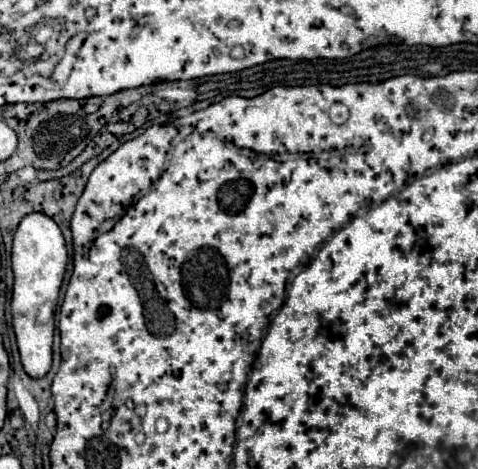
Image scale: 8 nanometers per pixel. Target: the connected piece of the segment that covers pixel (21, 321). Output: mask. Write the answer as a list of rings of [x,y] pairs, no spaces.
[[[29,213],[17,227],[11,251],[11,269],[15,273],[11,315],[17,335],[23,369],[29,377],[45,377],[51,369],[51,347],[55,335],[55,310],[59,289],[67,265],[67,247],[59,225],[43,213]]]

